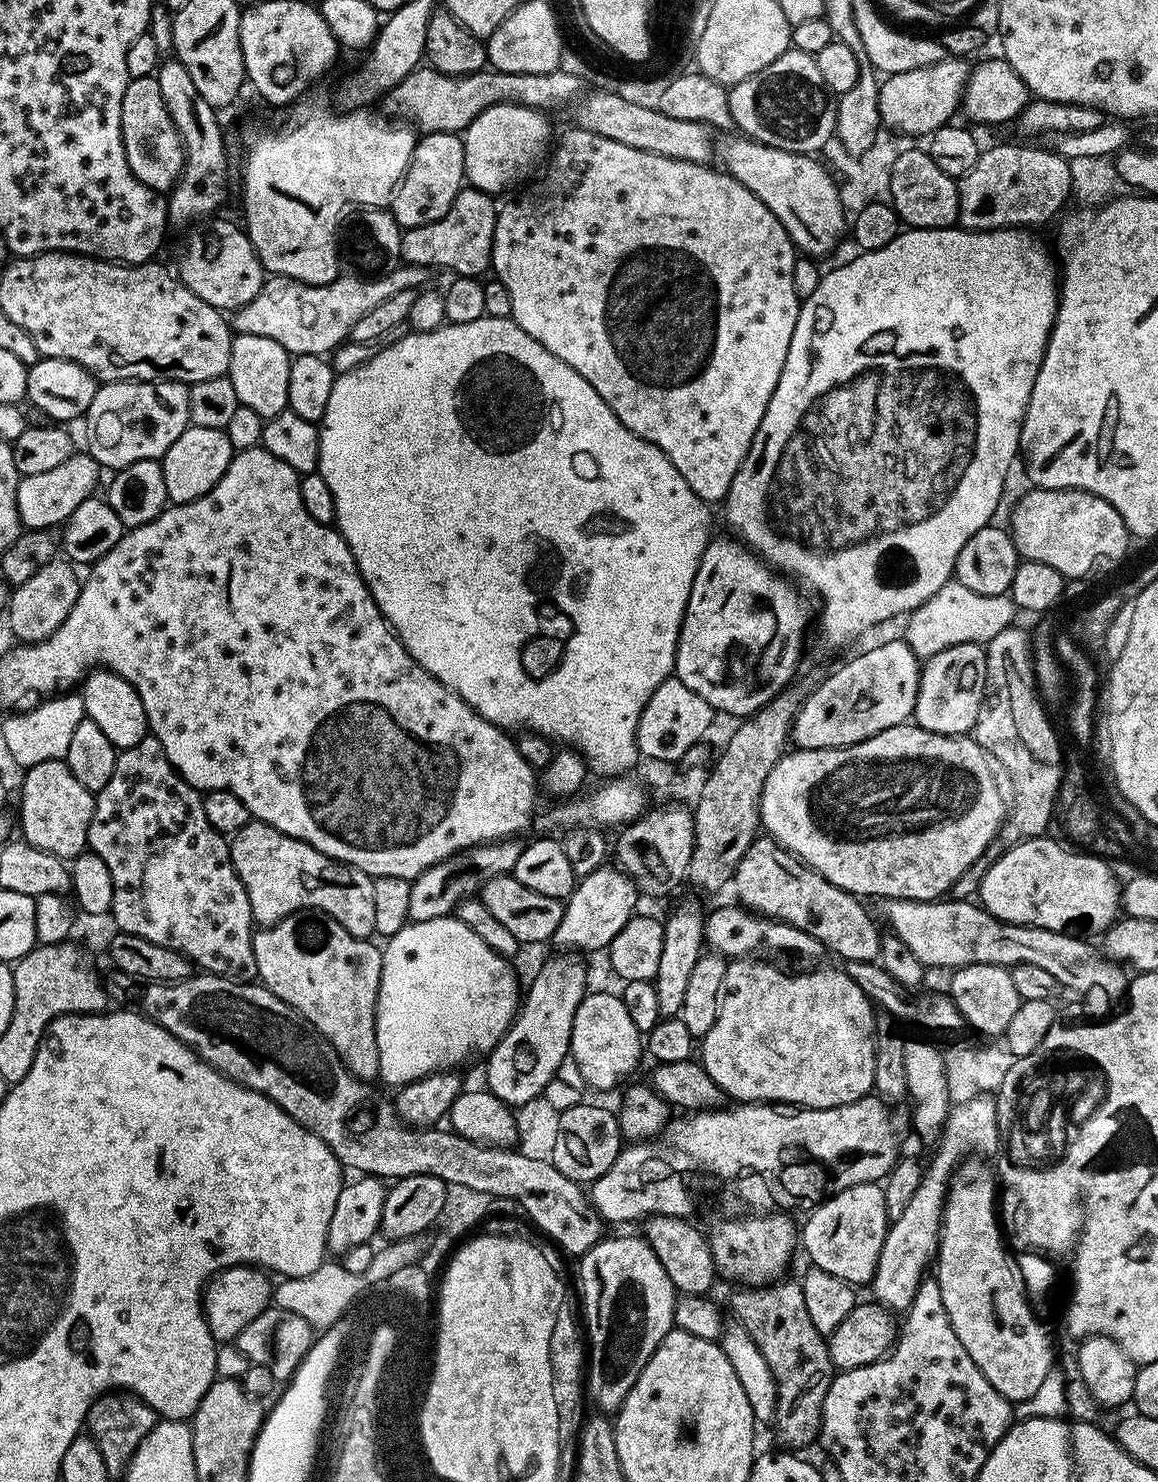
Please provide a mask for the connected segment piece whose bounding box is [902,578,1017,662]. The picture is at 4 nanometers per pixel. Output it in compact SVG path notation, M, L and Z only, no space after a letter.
M953 578L942 586L942 590L938 590L938 594L930 594L930 598L922 602L922 606L907 613L908 625L904 628L902 639L921 662L929 660L942 650L950 650L950 646L959 644L986 646L991 640L998 638L1002 630L1013 627L1017 619L1012 614L1014 604L1011 595L974 594L974 590L969 590L966 586L962 586L962 582Z

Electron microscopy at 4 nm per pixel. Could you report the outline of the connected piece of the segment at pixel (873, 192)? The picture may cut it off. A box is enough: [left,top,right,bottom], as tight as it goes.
[822,132,917,216]

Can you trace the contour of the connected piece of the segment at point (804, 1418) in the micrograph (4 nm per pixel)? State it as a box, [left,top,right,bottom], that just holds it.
[729,1278,834,1450]

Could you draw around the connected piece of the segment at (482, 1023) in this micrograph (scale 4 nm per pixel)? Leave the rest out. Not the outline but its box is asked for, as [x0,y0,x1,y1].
[376,915,522,1086]

